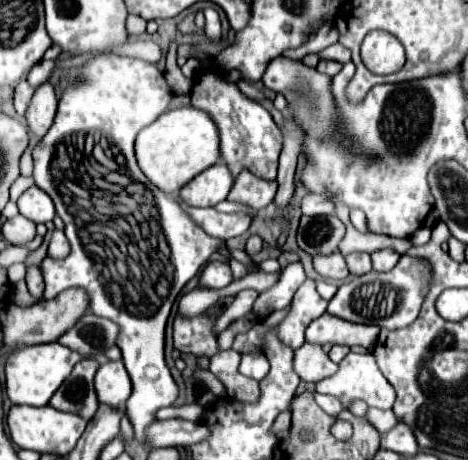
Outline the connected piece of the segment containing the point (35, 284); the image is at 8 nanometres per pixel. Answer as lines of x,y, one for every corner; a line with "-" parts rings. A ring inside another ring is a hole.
30,267
26,273
26,283
28,283
28,291
30,295
40,301
42,293
44,293
44,281
42,281
42,273
38,267

